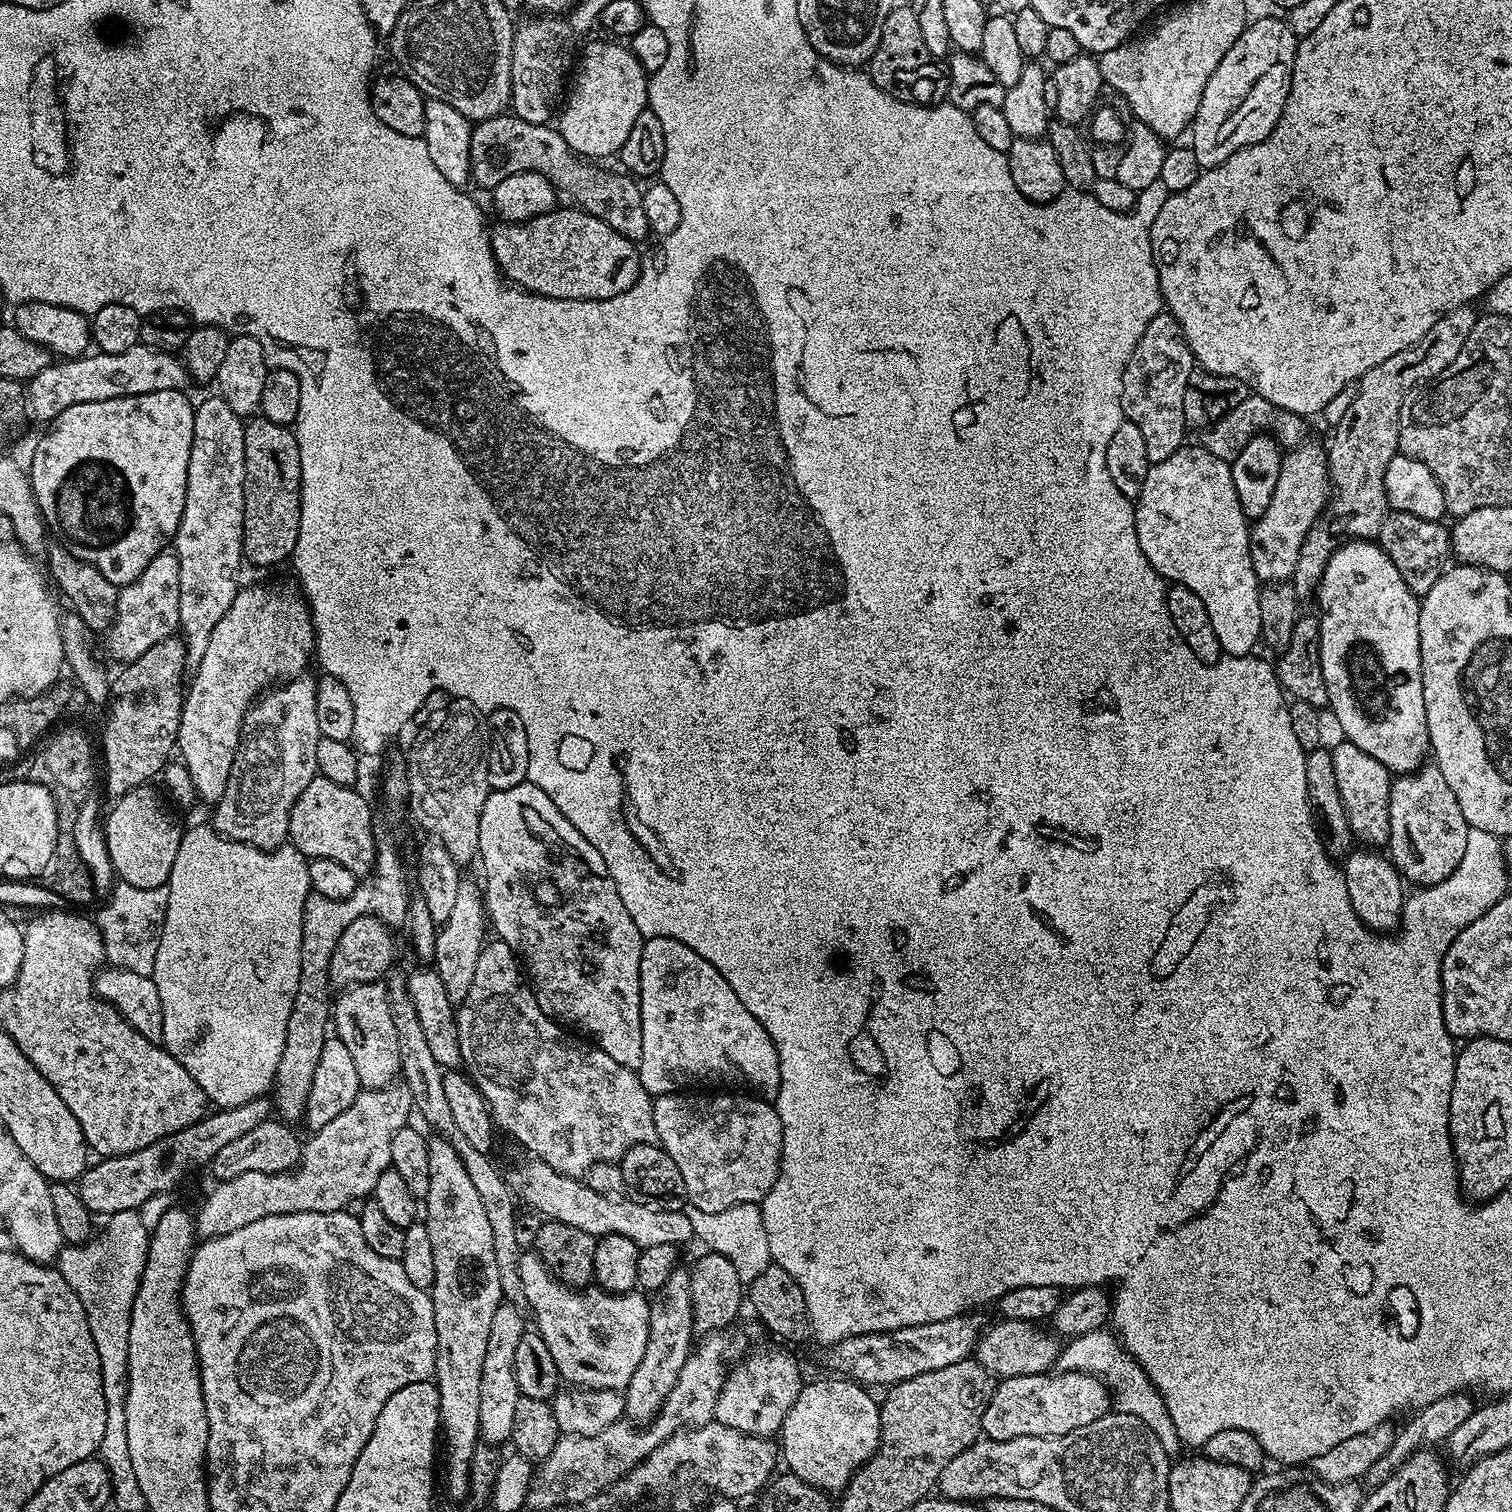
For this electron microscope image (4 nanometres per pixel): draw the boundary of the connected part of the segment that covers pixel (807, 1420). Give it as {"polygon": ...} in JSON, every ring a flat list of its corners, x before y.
{"polygon":[[832,1379,836,1380,805,1383,778,1433,782,1460,788,1463,787,1471,828,1494,847,1488,854,1473,880,1445,880,1404,877,1397,875,1400,868,1393,871,1391,855,1380]]}

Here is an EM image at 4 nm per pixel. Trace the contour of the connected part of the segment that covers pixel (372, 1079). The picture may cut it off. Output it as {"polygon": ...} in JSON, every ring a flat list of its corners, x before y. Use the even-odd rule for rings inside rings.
{"polygon":[[383,983,353,984,339,993,334,1000,334,1032,342,1042,346,1042,346,1050,354,1058,354,1066,358,1070,358,1078,365,1089,387,1088,392,1080,401,1075,400,1047,398,1046,398,1030,394,1030,392,1008,388,1005,388,990]]}

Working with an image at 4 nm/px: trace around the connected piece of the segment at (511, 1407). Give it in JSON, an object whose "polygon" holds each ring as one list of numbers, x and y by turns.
{"polygon":[[502,1302,494,1312,490,1324,490,1337,486,1342,486,1353,482,1364,482,1381,479,1391,479,1426,481,1439,485,1443,504,1443,511,1437,514,1424,514,1411,518,1404,520,1391,514,1378,515,1349,521,1342,526,1324,521,1309,512,1304]]}

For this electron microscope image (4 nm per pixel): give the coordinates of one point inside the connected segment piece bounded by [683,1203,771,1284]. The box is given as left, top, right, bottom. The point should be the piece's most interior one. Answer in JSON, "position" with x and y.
{"position":[738,1233]}

